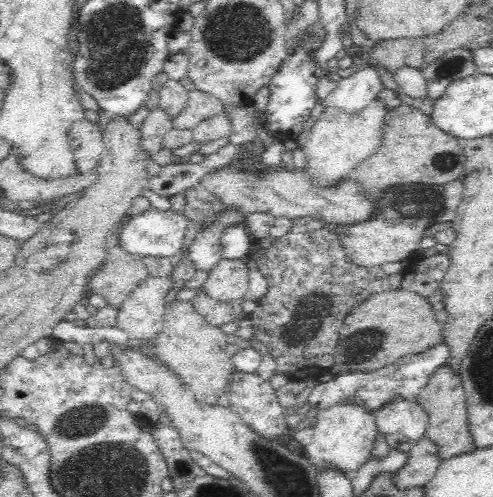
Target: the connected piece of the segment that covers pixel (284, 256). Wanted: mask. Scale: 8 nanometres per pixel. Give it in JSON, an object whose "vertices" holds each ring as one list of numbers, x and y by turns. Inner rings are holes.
{"vertices":[[301,219,294,221,294,225,290,232,277,238,256,265,268,286,266,294,256,301,256,308,248,316,252,323,252,336,247,339,252,349,264,346,264,350,269,350,268,354,276,362,275,374,286,376,288,382,324,378,333,364,338,330,349,312,370,296,391,290,388,275,381,267,368,269,349,264,344,259,340,241,322,222]]}

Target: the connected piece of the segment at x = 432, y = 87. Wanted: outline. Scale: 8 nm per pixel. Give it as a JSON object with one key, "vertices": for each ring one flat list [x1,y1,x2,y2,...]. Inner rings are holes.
{"vertices":[[452,50,447,52,440,60,435,60,423,71,427,84,427,96,436,102,444,96,446,88,454,82,475,73,471,53,468,50]]}

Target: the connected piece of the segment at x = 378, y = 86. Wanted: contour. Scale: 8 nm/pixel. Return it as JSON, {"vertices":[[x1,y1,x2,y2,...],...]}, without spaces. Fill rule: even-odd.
{"vertices":[[363,68,338,80,336,87,324,100,325,106,352,116,362,112,366,106,377,101,377,96,384,88,378,72,371,68]]}

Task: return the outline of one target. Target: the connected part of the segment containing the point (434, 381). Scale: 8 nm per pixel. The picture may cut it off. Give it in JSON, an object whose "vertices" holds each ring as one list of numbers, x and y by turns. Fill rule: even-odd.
{"vertices":[[445,366,439,368,420,391,416,403,427,418,424,436,437,446,440,462,476,450,468,434,465,398,458,376,452,376]]}

